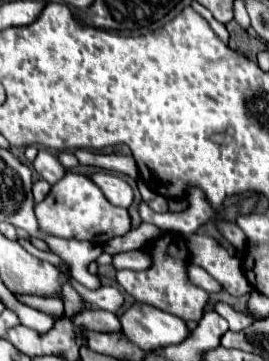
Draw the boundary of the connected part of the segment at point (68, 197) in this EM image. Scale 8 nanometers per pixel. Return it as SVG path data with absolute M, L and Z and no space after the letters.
M70 171L58 183L54 183L46 199L36 205L36 219L38 219L40 231L46 235L90 241L96 245L104 245L110 239L118 235L126 235L130 231L128 211L112 207L108 199L102 195L102 191L88 177L76 175Z

